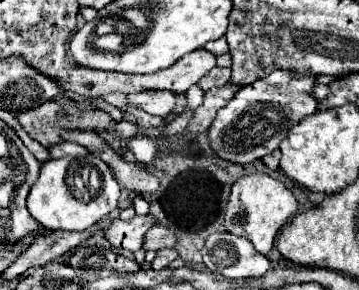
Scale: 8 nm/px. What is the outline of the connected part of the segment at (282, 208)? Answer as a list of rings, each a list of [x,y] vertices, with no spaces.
[[[252,174],[236,180],[232,186],[230,202],[226,208],[226,230],[230,234],[248,238],[252,246],[266,256],[274,246],[278,230],[296,212],[296,208],[298,208],[296,198],[282,182],[270,178],[268,174]]]

